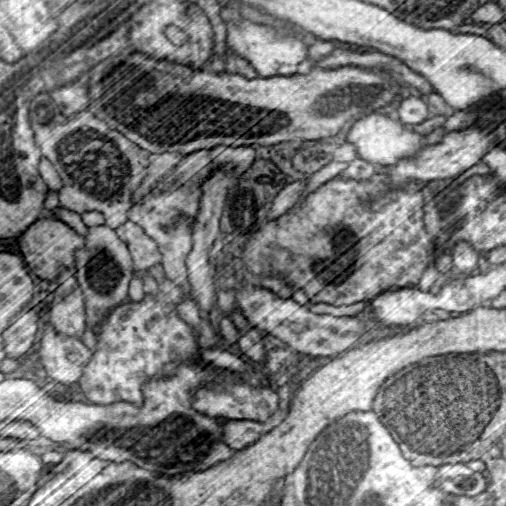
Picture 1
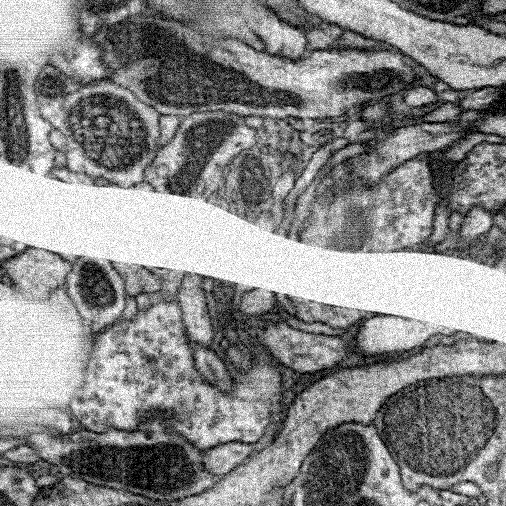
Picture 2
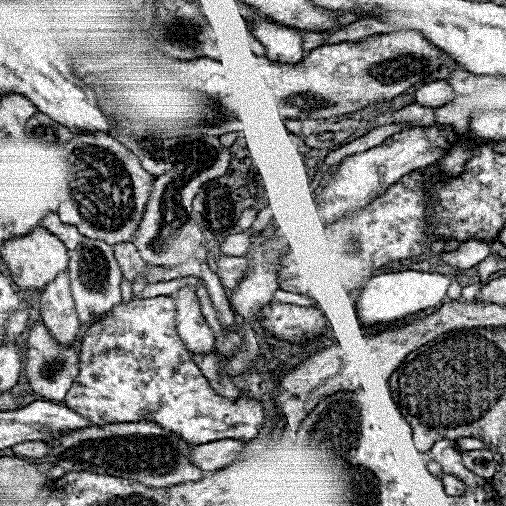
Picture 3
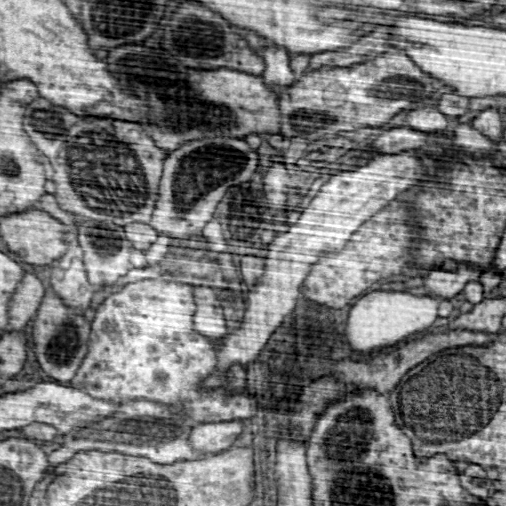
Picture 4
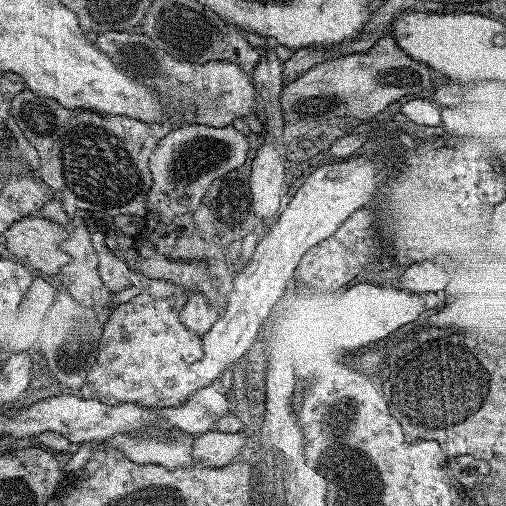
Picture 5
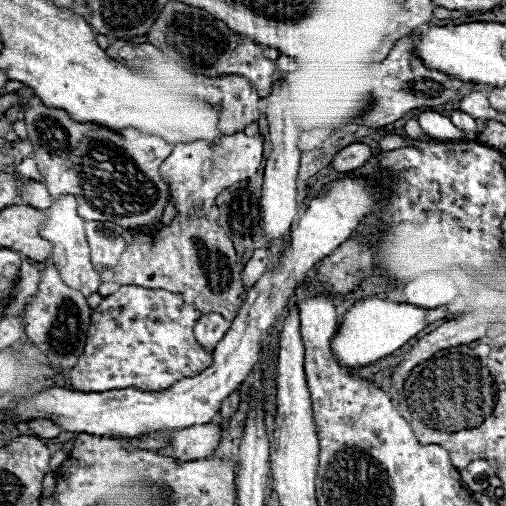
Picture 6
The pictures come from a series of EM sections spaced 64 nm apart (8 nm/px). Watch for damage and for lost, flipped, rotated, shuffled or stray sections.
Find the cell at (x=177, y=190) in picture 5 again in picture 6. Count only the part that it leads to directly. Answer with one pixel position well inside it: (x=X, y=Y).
(x=197, y=172)

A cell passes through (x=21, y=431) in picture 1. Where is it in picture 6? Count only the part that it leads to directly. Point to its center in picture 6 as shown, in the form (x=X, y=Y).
(x=45, y=429)

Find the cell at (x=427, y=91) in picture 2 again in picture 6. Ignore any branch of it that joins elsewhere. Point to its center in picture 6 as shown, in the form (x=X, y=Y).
(x=440, y=127)

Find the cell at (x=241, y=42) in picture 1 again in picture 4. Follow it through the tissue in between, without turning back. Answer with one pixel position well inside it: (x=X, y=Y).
(x=278, y=76)

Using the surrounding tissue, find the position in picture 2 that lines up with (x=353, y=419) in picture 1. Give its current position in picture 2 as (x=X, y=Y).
(x=349, y=434)

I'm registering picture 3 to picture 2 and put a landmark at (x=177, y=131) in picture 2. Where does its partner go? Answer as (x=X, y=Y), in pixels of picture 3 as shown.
(x=157, y=191)

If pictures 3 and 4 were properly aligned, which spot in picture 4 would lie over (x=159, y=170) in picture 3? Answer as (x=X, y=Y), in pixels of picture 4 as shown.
(x=169, y=149)

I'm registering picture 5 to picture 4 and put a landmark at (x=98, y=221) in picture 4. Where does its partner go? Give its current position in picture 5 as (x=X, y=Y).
(x=87, y=211)

